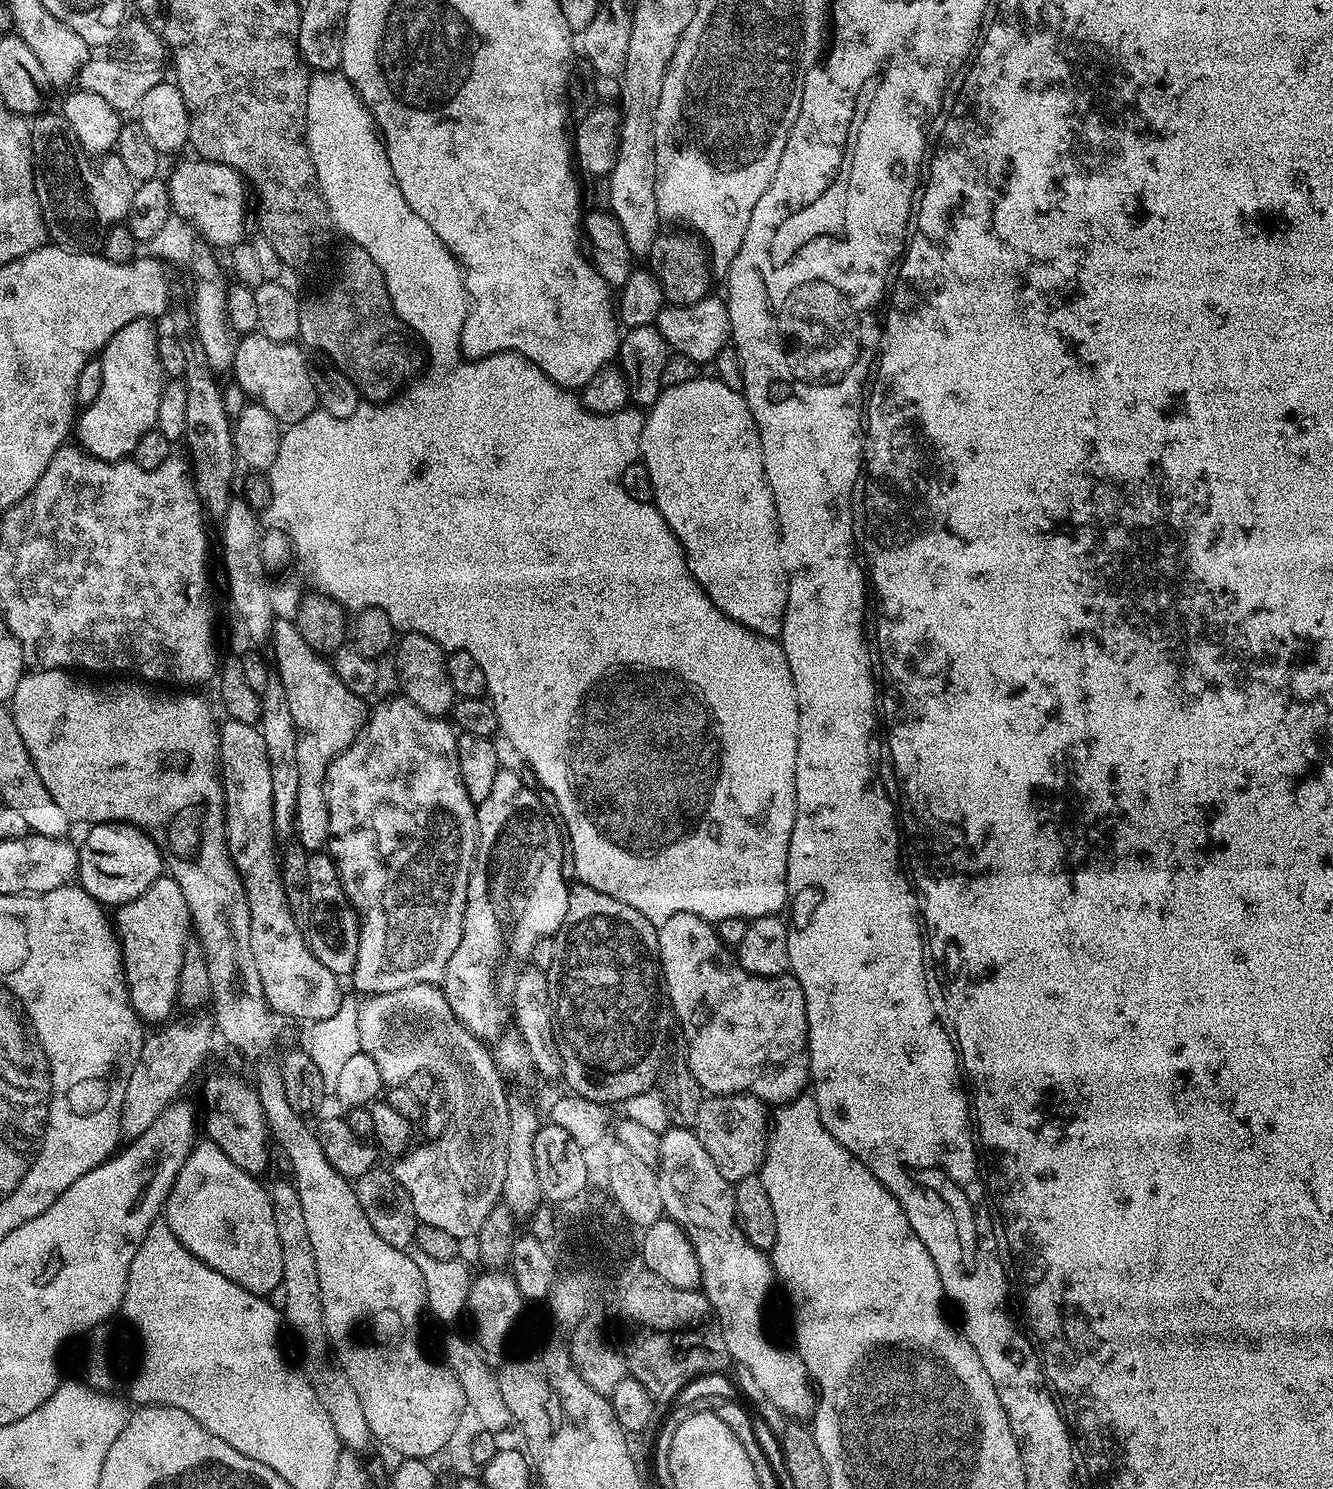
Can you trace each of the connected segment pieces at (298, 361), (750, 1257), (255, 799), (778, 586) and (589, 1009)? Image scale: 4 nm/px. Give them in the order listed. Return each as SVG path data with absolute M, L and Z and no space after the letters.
M252 330L249 336L239 337L236 353L232 359L231 375L236 375L236 384L255 403L261 404L282 426L302 422L311 412L317 411L316 391L312 381L312 368L306 357L305 349L296 342L274 342L274 338L266 338L258 330Z
M669 1127L661 1135L655 1170L664 1216L673 1220L688 1235L689 1245L700 1267L702 1291L714 1309L714 1316L720 1319L718 1335L725 1339L731 1359L751 1371L755 1384L761 1390L761 1397L768 1399L778 1411L785 1412L788 1415L786 1417L811 1417L816 1411L817 1393L802 1358L791 1347L783 1348L772 1337L772 1320L768 1317L768 1299L772 1296L772 1282L774 1284L772 1261L742 1234L740 1224L736 1221L736 1190L733 1181L722 1178L718 1166L714 1166L714 1158L706 1154L702 1142L698 1142L695 1131L690 1128Z
M225 719L219 725L218 735L218 772L224 785L224 826L228 837L228 853L232 856L232 864L244 883L246 898L250 906L250 946L254 954L254 966L258 966L258 978L262 978L264 997L268 1000L277 1017L289 1016L292 1020L311 1022L330 1018L334 1010L338 1010L342 993L336 989L338 978L322 962L314 958L308 948L305 933L296 925L292 917L292 908L288 905L288 896L284 893L284 880L280 877L280 860L276 857L276 831L274 830L274 806L270 790L270 758L266 758L266 742L262 742L262 734L256 724L247 724L237 720Z
M700 374L690 382L682 382L680 388L670 386L661 391L644 416L639 459L650 474L657 510L684 547L690 574L713 606L744 629L776 638L784 625L788 578L780 559L774 498L764 476L760 428L750 414L743 391L708 376Z
M573 883L568 889L568 909L559 932L554 939L554 962L546 969L548 974L548 989L552 999L552 1027L558 1059L562 1065L562 1080L569 1084L571 1091L581 1098L588 1099L603 1106L628 1101L635 1095L642 1094L654 1088L657 1075L664 1056L664 1045L670 1024L670 1005L666 999L666 989L660 974L660 947L656 933L657 925L652 924L634 906L626 906L626 902L618 902L618 898L610 898L610 894L602 894L588 884Z

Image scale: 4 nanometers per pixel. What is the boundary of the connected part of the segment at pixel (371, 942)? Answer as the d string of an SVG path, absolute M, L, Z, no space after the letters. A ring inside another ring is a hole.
M395 694L389 700L384 700L376 709L367 713L364 725L360 727L360 733L352 739L350 747L339 752L333 760L328 764L328 773L324 779L324 793L326 794L326 802L328 803L328 817L330 818L330 834L328 835L327 851L332 857L332 861L336 863L336 869L340 875L340 881L344 887L344 893L348 896L348 901L352 903L352 907L356 910L356 915L360 920L360 937L358 938L358 958L356 965L352 971L351 983L356 983L356 988L360 992L366 992L369 997L378 995L386 995L387 992L402 991L410 986L418 983L439 985L444 979L444 971L450 962L450 954L454 954L454 950L458 950L458 942L462 942L462 926L464 925L464 907L466 906L466 894L468 893L468 883L470 882L470 874L472 866L476 863L476 839L478 834L478 818L476 817L477 805L470 802L470 794L466 794L466 786L462 784L462 774L458 770L458 750L456 749L457 733L454 731L453 725L447 719L431 716L422 710L418 710L418 706L414 706L414 702L410 702L402 694Z

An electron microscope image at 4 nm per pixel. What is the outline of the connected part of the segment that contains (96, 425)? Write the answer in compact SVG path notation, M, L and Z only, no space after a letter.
M151 319L126 322L114 338L110 338L99 357L102 366L102 390L98 390L98 398L79 413L74 424L74 436L77 436L79 447L87 455L98 460L122 460L131 457L134 446L138 446L138 438L142 434L153 431L154 421L158 418L158 398L164 389L166 379L162 366L158 362L158 346L156 345L157 325Z

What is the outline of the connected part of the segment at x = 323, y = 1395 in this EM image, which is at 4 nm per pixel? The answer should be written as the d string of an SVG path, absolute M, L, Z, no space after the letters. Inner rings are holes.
M291 1179L276 1180L267 1185L268 1197L274 1210L274 1226L278 1226L278 1242L282 1242L282 1284L286 1286L287 1299L282 1309L283 1319L296 1331L300 1344L304 1347L304 1377L314 1386L318 1402L330 1414L334 1430L341 1445L347 1449L364 1448L370 1444L370 1433L366 1414L362 1411L362 1402L350 1386L350 1378L336 1363L328 1343L328 1331L322 1310L322 1290L318 1286L318 1266L314 1262L314 1246L310 1246L310 1233L306 1230L306 1218L302 1211L302 1202L298 1190Z

